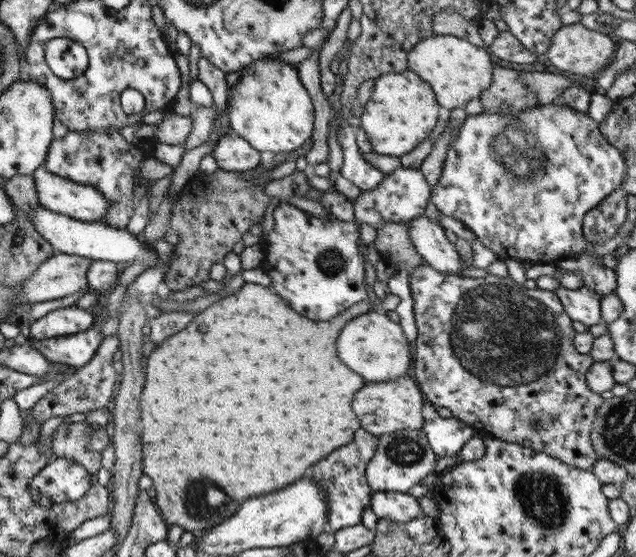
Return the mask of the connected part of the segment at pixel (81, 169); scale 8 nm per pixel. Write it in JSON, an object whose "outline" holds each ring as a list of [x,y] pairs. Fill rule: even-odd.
{"outline":[[[109,129],[105,133],[101,133],[101,131],[68,132],[61,139],[51,141],[42,166],[53,175],[97,189],[108,201],[106,212],[99,222],[115,229],[123,229],[126,227],[128,217],[131,217],[136,203],[133,193],[135,180],[133,171],[141,161],[150,157],[152,153],[153,141],[138,141],[134,138],[131,143],[127,143],[113,129]]]}

